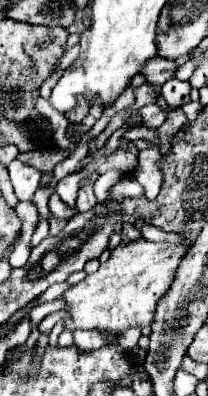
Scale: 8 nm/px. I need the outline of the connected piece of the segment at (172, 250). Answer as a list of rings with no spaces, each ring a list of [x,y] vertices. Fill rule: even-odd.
[[[183,237],[181,243],[149,243],[145,239],[123,239],[111,253],[107,263],[87,275],[81,283],[65,291],[63,299],[69,303],[71,319],[65,321],[69,331],[75,329],[105,329],[111,333],[129,327],[149,327],[155,317],[157,301],[167,293],[173,283],[175,271],[191,247],[191,239]]]

